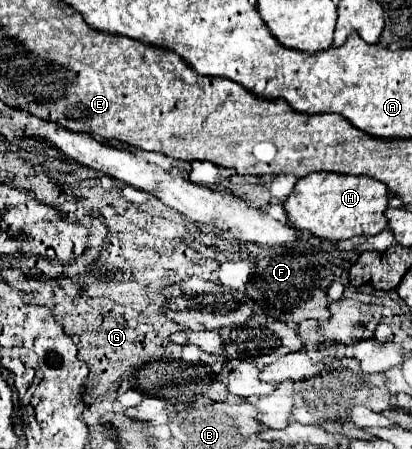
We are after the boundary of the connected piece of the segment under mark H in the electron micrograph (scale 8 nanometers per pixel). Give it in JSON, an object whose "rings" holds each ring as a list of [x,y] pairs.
{"rings":[[[311,173],[307,177],[301,177],[293,191],[287,195],[283,201],[283,209],[287,213],[287,219],[295,229],[309,231],[321,239],[329,241],[341,241],[349,239],[355,235],[377,235],[387,227],[387,217],[385,217],[385,207],[387,207],[387,185],[373,179],[373,177],[357,177],[357,175],[339,175],[339,173]]]}

